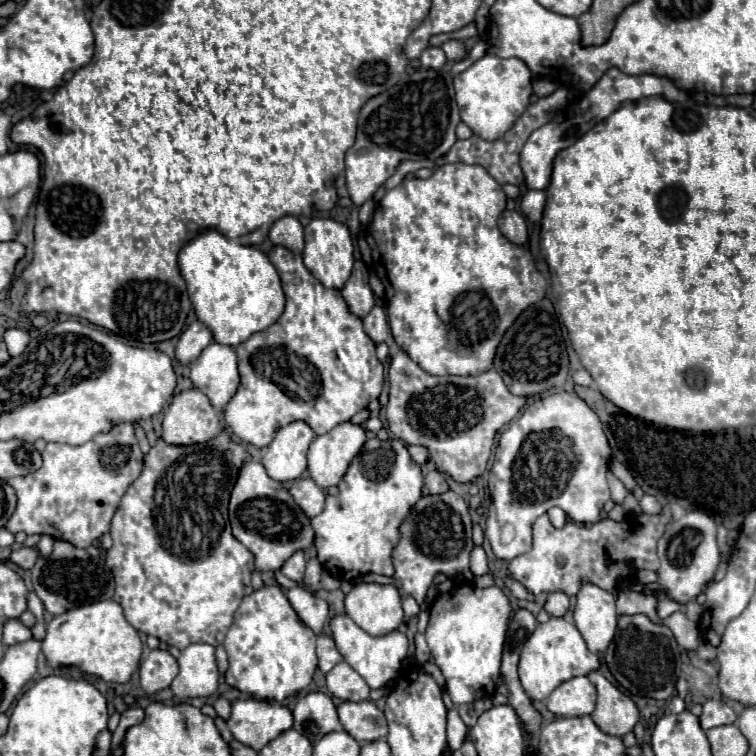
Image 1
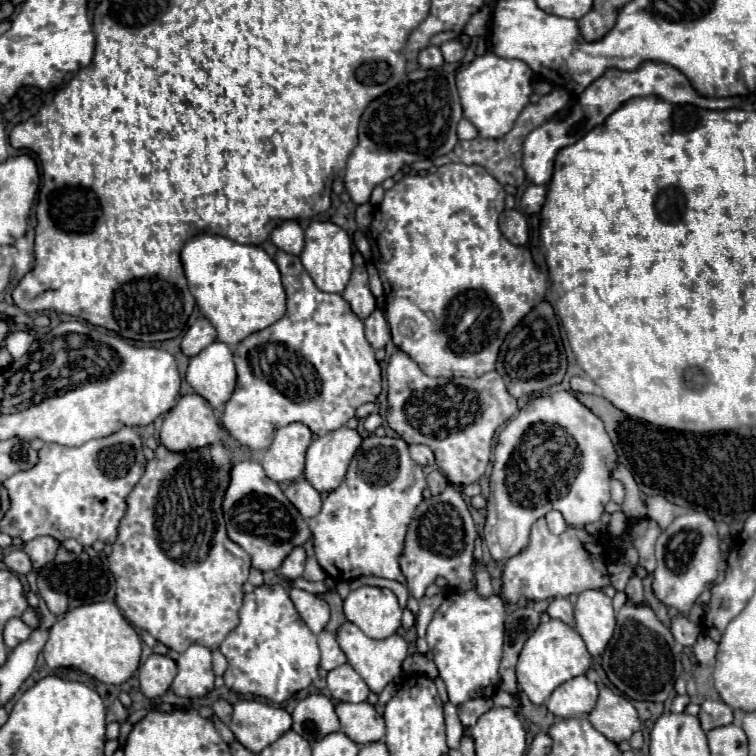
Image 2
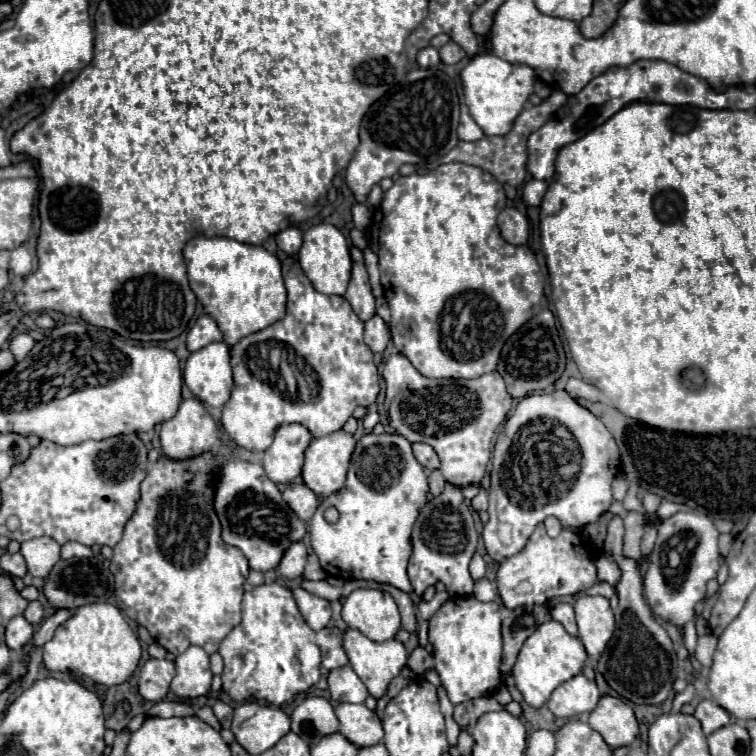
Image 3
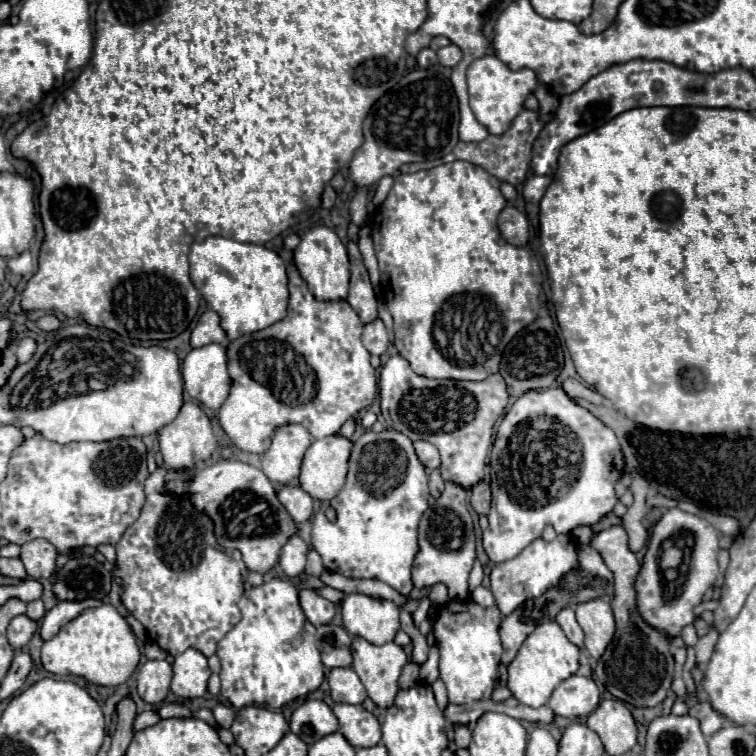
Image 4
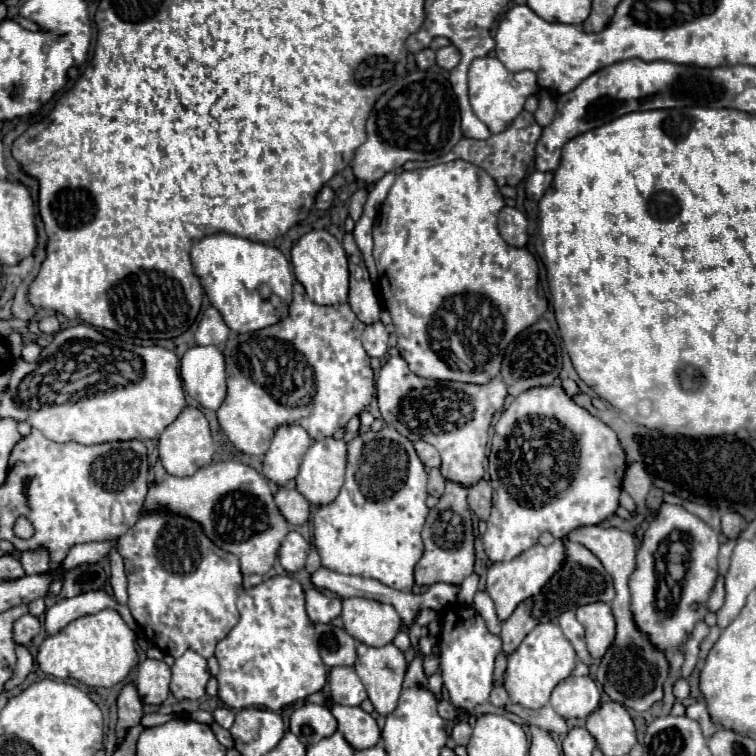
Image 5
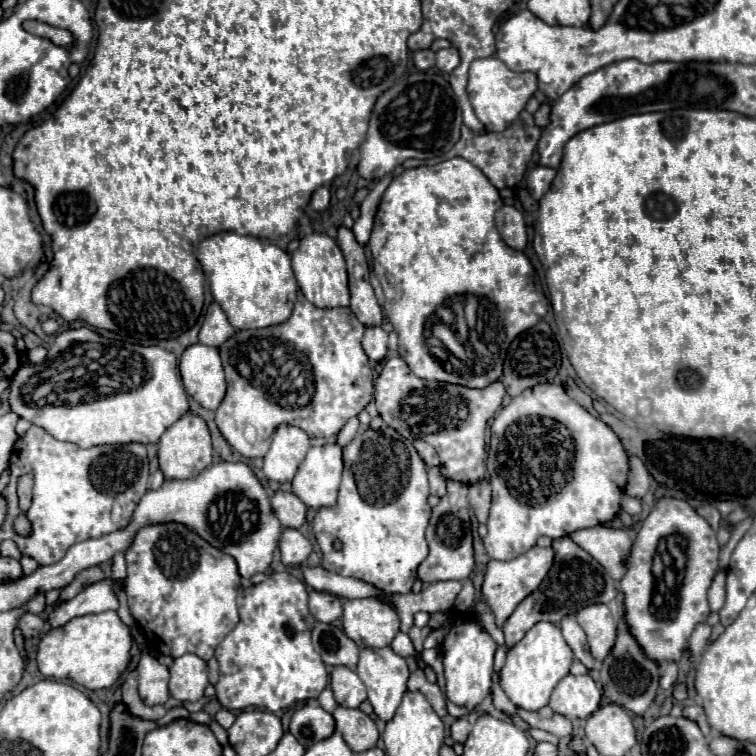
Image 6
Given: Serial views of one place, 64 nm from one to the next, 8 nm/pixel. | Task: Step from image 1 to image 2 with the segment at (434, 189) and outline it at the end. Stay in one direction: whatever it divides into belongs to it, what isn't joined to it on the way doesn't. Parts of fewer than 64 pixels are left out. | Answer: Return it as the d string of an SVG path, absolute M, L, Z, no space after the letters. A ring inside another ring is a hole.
M444 164L436 172L420 176L420 174L408 174L402 176L390 190L386 190L382 204L374 212L374 220L368 228L368 242L372 248L372 260L376 268L380 270L384 294L386 294L386 320L392 330L392 340L394 344L406 352L426 376L468 376L476 378L482 376L484 372L492 372L496 364L496 356L500 350L500 344L504 342L504 336L536 306L544 300L546 292L546 278L542 272L536 268L532 254L524 246L514 246L510 244L502 232L498 230L498 216L504 210L504 198L506 192L498 184L494 176L490 176L482 166L466 166L466 164Z

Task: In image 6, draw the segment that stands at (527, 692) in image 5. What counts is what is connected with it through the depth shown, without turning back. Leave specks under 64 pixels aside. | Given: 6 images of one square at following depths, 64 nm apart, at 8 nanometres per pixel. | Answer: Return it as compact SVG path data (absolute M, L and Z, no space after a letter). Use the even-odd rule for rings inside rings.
M548 622L534 624L526 632L524 640L520 640L520 644L514 644L508 650L506 664L500 670L500 686L506 692L506 696L512 700L512 704L516 704L518 708L540 710L548 704L550 694L558 684L558 680L568 674L572 658L574 658L572 650L562 638L560 628Z

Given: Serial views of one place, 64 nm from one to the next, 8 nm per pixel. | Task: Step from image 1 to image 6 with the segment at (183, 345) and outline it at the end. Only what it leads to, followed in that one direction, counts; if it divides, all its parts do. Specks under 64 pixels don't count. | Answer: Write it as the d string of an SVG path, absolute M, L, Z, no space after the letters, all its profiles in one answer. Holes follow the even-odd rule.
M212 302L206 310L204 324L202 324L200 334L198 334L200 342L208 344L208 346L222 346L232 334L234 334L234 328L228 322L226 312L220 308L220 304Z

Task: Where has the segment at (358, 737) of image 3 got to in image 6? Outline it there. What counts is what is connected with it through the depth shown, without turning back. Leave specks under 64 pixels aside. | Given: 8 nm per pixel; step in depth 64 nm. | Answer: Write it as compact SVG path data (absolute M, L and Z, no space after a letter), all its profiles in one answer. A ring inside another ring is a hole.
M338 706L334 710L336 728L344 736L344 742L352 752L366 752L368 748L374 748L378 742L378 728L372 718L368 718L360 710Z

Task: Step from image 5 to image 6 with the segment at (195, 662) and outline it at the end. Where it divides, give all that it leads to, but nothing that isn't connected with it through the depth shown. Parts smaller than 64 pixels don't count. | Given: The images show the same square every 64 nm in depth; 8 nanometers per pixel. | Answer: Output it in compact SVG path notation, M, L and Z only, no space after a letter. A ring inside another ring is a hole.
M184 654L170 666L170 694L180 702L196 702L204 696L208 666L196 654Z

